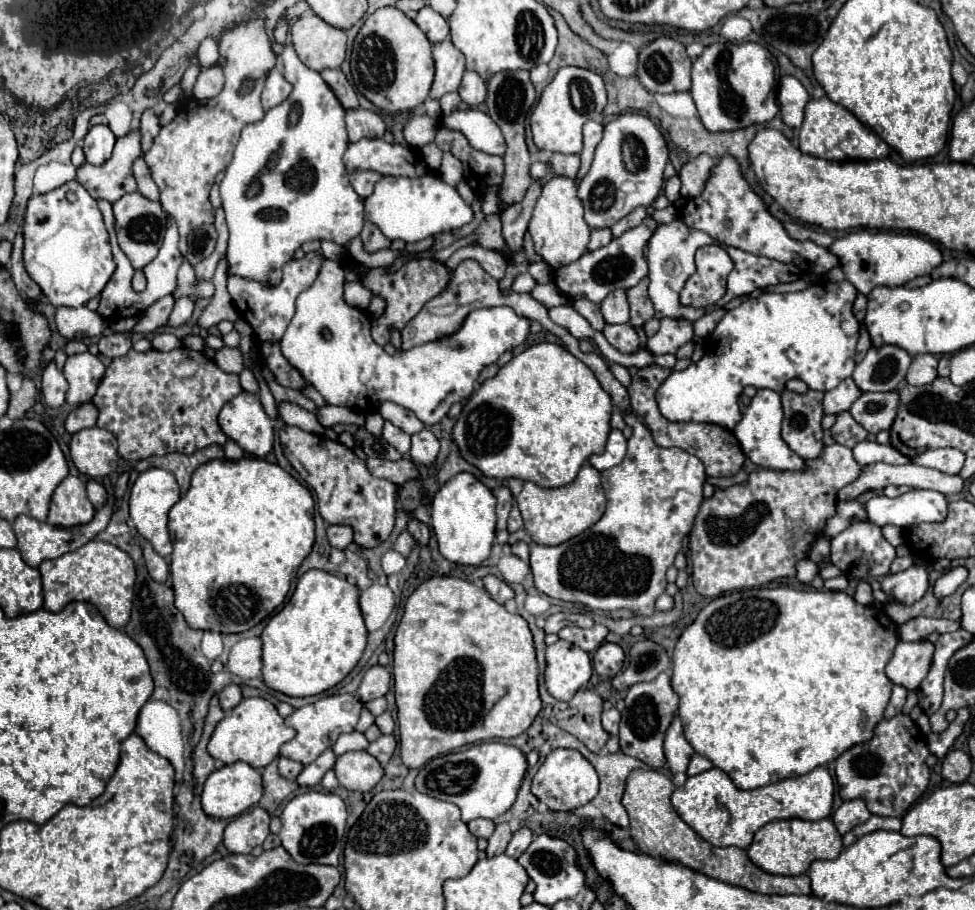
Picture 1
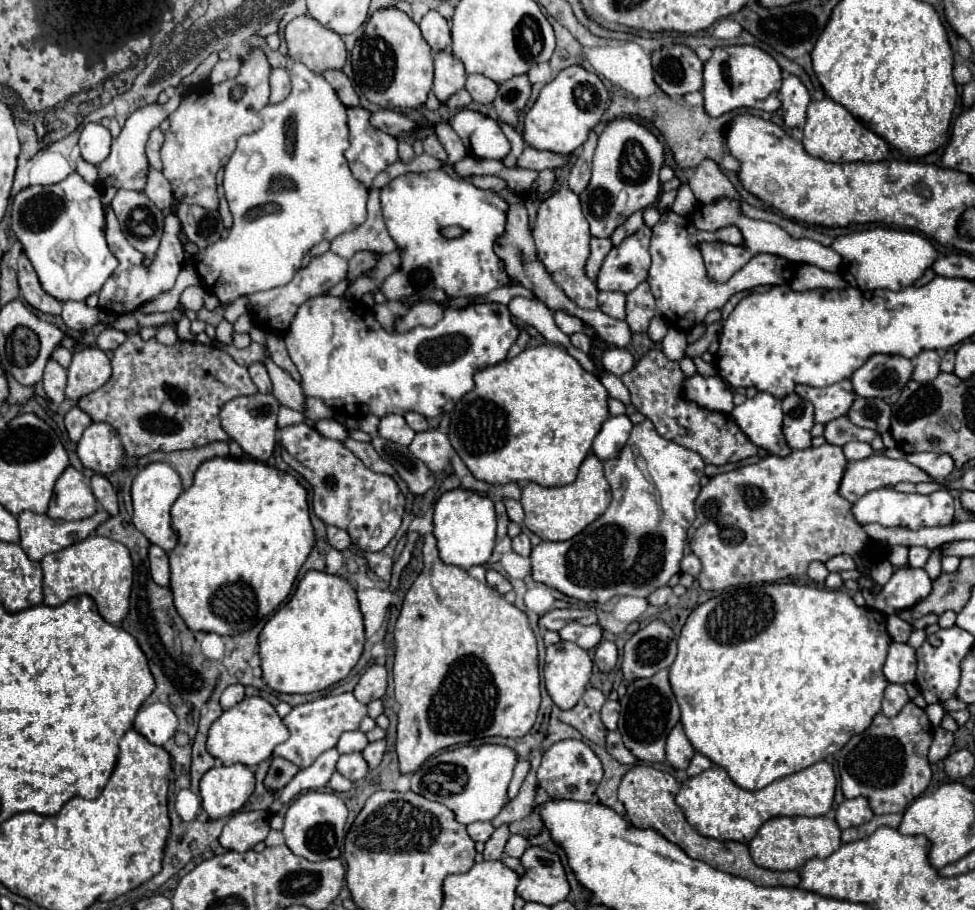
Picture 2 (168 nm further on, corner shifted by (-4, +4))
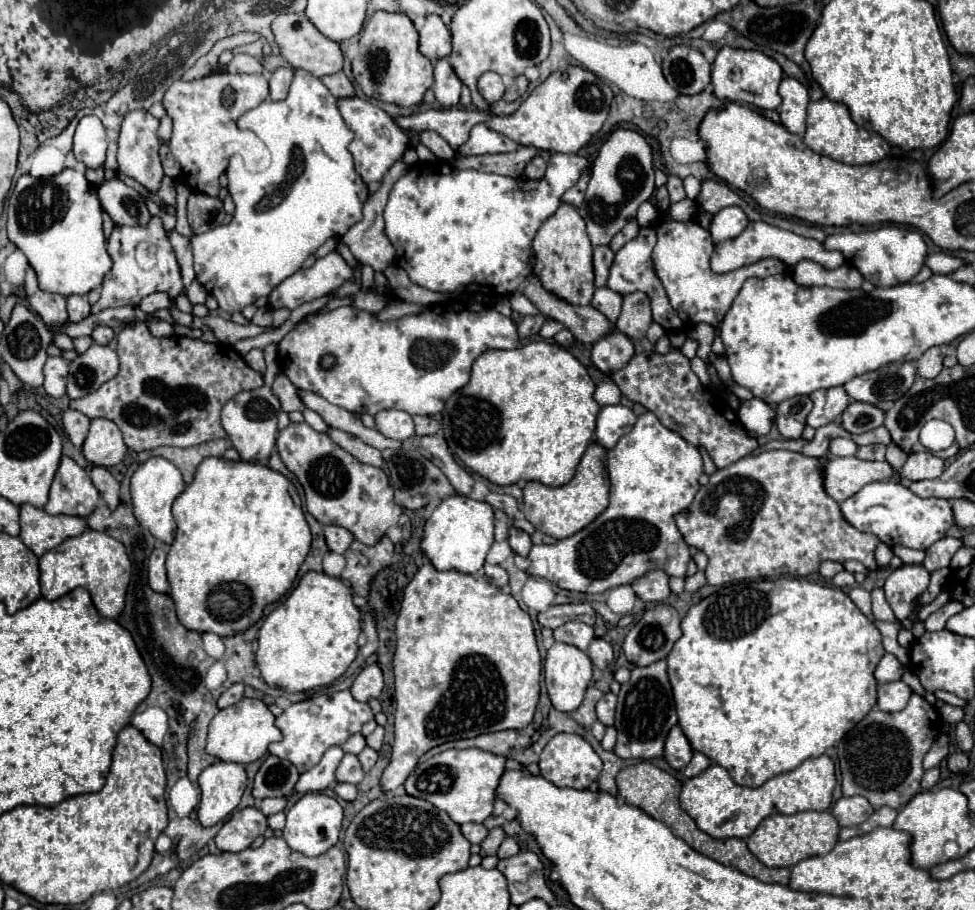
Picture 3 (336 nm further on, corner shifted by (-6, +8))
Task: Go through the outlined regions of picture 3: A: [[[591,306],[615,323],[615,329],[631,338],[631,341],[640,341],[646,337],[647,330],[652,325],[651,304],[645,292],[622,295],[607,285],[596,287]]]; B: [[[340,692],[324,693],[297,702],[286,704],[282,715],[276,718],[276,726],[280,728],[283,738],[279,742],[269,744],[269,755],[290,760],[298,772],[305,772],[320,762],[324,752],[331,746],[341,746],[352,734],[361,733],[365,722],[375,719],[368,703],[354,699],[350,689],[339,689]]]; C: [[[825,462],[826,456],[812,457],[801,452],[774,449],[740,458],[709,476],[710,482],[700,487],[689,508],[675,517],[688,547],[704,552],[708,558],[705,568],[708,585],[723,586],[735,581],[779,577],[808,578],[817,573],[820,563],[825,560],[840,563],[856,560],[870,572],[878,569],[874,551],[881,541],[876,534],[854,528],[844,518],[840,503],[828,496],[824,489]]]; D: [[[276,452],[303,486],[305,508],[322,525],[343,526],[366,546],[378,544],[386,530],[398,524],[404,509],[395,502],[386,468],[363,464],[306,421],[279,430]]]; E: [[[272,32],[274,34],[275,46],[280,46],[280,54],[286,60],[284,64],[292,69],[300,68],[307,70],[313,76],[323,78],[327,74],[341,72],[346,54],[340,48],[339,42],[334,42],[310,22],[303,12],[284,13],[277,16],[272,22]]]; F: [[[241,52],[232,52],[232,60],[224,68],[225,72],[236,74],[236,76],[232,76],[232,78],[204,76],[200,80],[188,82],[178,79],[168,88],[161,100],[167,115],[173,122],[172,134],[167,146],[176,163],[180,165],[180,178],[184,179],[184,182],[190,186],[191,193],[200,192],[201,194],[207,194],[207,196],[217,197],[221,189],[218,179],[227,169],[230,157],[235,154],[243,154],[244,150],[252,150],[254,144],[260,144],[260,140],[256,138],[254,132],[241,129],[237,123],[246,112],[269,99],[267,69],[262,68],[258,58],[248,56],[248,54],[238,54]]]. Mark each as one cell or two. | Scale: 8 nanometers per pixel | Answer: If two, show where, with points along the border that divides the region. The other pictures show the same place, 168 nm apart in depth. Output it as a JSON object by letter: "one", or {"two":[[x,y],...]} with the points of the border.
{"A":{"two":[[623,295],[621,308],[615,323]]},"B":"one","C":"one","D":"one","E":"one","F":{"two":[[265,72],[238,72],[236,74]]}}

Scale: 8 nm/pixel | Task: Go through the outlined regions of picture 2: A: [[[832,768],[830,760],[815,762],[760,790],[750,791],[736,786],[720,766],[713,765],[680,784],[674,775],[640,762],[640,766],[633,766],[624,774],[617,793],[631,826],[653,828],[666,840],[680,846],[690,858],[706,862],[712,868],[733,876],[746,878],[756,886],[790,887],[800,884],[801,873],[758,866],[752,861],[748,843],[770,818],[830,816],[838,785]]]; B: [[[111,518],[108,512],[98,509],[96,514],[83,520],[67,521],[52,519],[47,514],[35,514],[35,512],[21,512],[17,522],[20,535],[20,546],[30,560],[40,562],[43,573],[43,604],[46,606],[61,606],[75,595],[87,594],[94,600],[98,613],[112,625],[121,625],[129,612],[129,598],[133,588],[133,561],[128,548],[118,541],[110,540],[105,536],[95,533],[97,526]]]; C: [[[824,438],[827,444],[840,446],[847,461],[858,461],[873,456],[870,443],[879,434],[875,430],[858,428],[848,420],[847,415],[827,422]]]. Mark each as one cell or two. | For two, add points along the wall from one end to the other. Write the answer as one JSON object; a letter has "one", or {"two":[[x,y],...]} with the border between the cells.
{"A":{"two":[[681,784],[674,801],[695,829],[707,837],[739,841],[747,845]]},"B":{"two":[[94,533],[62,549],[46,553],[38,560]]},"C":{"two":[[869,443],[853,440],[848,441],[842,447]]}}

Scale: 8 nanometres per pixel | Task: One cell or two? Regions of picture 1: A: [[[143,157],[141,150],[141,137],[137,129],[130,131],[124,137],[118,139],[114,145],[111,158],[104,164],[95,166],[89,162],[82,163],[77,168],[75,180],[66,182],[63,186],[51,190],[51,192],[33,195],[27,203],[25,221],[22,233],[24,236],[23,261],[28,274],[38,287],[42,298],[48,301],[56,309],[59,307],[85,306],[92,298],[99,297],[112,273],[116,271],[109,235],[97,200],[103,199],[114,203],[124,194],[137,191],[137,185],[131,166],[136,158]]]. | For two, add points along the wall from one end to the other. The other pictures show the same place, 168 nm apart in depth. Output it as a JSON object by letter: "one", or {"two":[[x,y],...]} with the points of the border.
{"A":{"two":[[75,180],[85,190],[96,201]]}}

